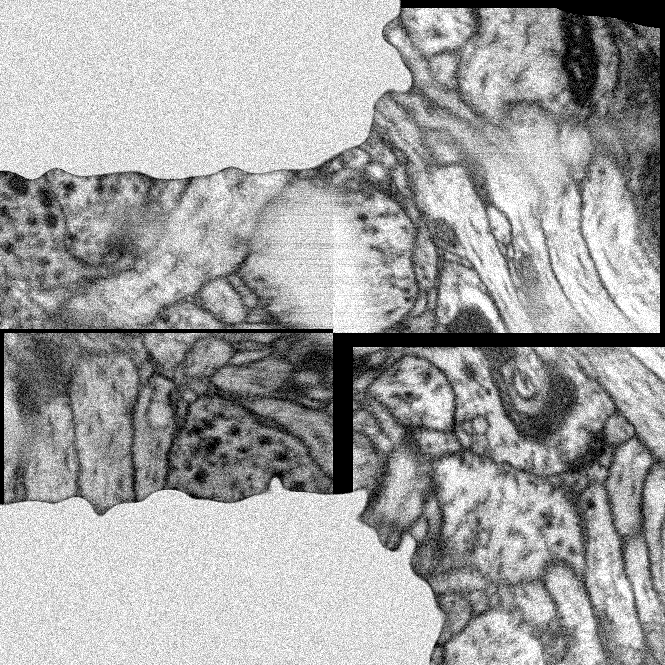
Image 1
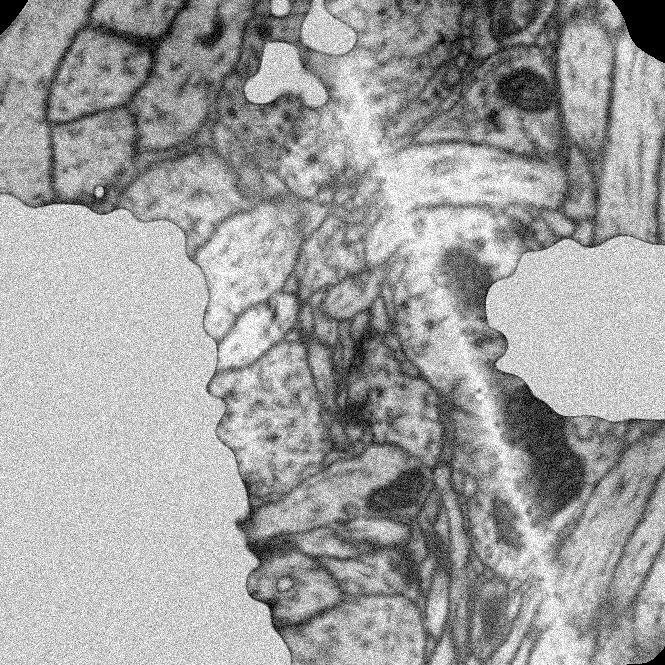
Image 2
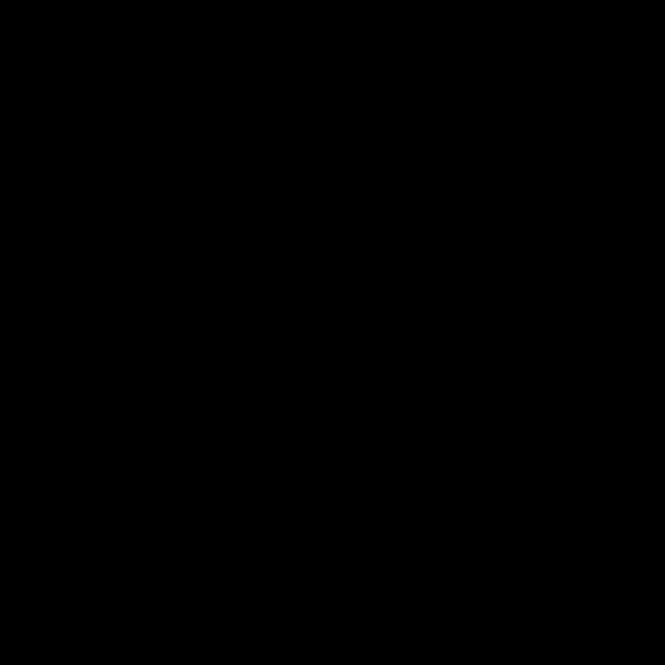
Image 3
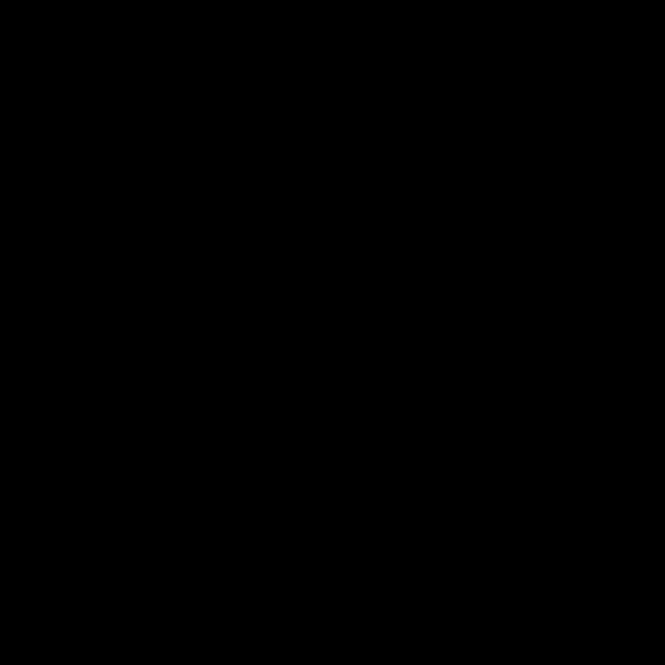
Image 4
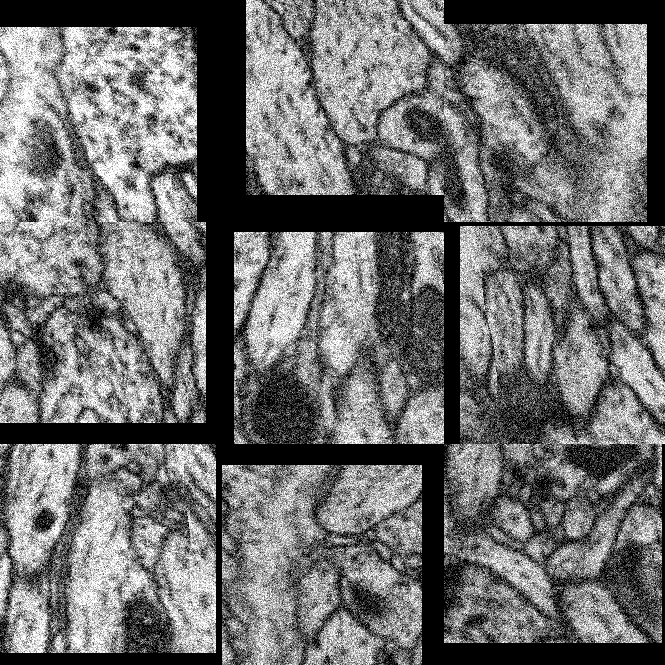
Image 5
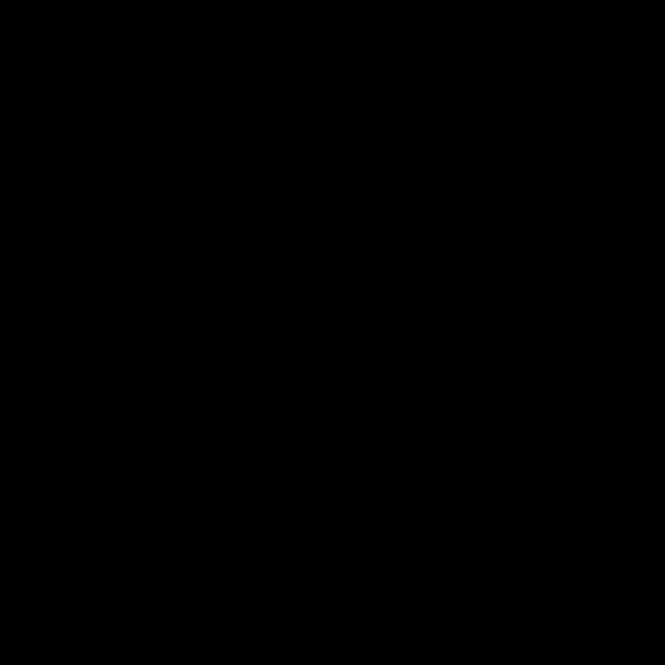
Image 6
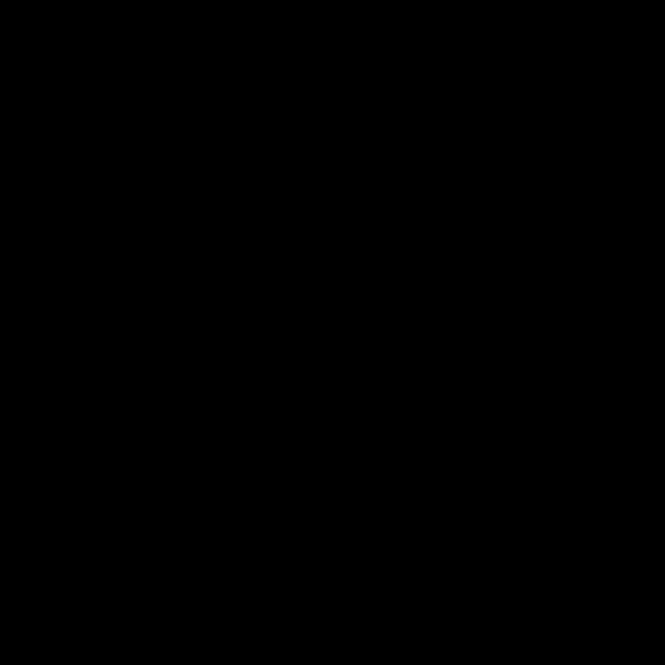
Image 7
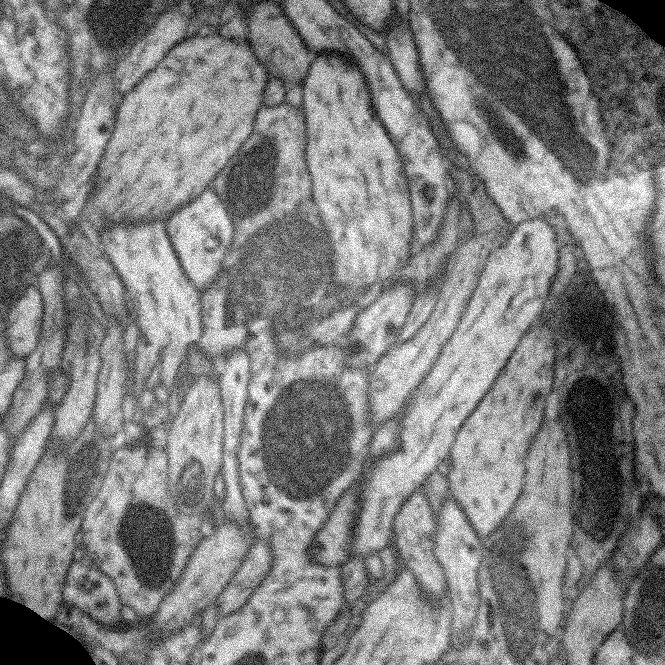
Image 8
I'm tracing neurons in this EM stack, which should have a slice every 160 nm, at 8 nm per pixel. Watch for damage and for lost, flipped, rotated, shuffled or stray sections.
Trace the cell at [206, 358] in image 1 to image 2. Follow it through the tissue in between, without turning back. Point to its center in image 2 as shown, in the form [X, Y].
[346, 300]

